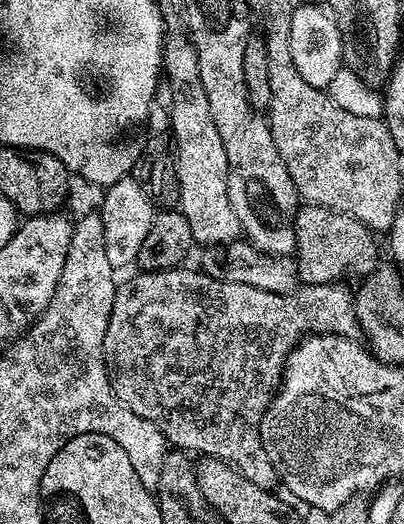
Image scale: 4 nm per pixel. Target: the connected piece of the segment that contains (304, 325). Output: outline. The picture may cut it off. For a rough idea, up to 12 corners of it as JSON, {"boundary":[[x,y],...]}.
{"boundary":[[340,283],[117,284],[104,363],[169,446],[278,478],[260,420]]}

